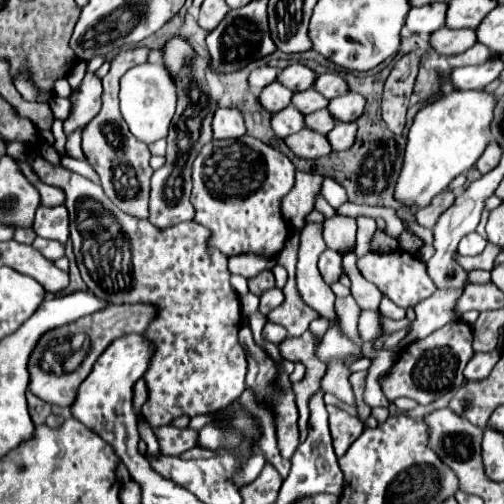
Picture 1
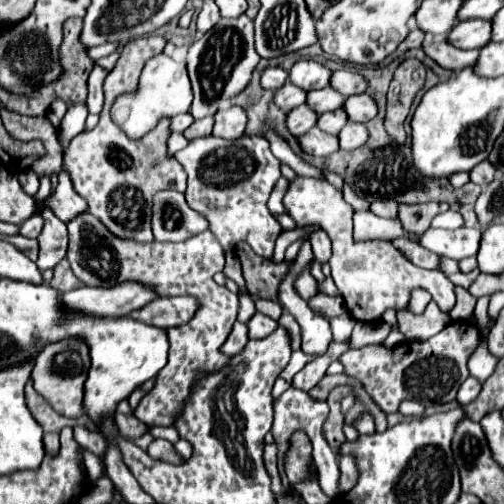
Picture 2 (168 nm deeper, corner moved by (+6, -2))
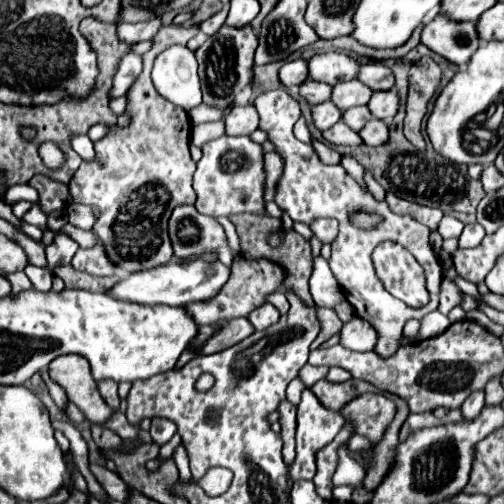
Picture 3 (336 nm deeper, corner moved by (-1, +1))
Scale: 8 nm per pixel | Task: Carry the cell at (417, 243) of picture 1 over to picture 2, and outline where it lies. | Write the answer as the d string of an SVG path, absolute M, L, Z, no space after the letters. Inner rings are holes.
M427 229L417 243L437 255L445 255L451 259L465 259L473 257L479 251L479 239L481 239L481 229L455 229L455 231L445 231L445 229Z

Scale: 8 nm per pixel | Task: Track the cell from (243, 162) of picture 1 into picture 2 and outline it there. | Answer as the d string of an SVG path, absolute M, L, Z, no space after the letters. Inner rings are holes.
M209 135L203 139L189 141L189 145L185 149L175 153L175 159L183 165L183 169L189 175L187 191L185 191L189 207L195 209L197 213L201 213L209 221L209 229L217 237L221 247L225 251L233 251L233 247L237 243L247 241L247 245L251 245L251 249L257 255L269 259L273 255L275 239L281 233L281 225L275 221L275 217L267 209L269 193L275 187L277 179L281 177L281 169L279 169L281 163L271 153L269 141L261 135L243 135L241 139L235 139L235 141L227 141L227 139L219 139L219 137Z

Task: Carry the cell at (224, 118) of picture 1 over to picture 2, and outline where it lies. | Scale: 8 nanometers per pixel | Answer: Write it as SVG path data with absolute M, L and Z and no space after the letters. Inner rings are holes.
M225 107L215 113L215 127L213 135L221 139L239 139L245 131L247 115L243 107Z

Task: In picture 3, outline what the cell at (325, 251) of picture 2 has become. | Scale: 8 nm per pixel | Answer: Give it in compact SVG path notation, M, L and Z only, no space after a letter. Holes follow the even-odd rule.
M332 218L314 220L314 222L310 224L310 230L314 232L314 236L316 236L322 244L332 244L334 238L338 236L338 224L336 224L336 220L332 220Z

